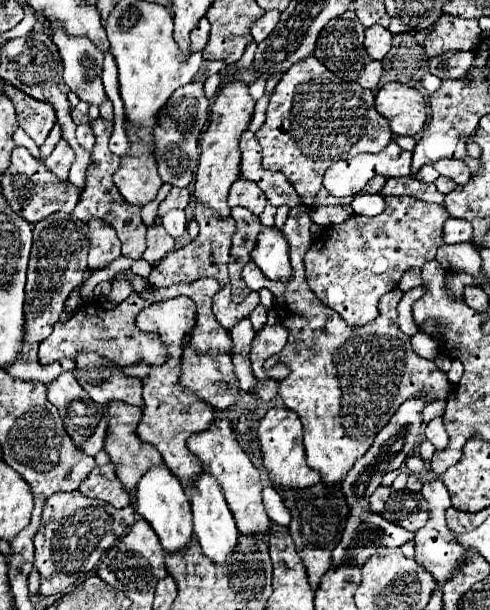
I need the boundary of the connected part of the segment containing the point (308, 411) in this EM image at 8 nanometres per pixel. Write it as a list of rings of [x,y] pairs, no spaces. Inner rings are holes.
[[[298,206],[298,208],[290,210],[290,216],[281,229],[290,245],[289,256],[293,273],[292,280],[288,284],[268,280],[262,274],[262,270],[258,266],[254,266],[254,262],[248,262],[244,266],[242,280],[248,284],[250,290],[268,288],[270,292],[274,292],[276,300],[280,302],[274,306],[274,310],[278,312],[280,322],[290,330],[290,338],[288,338],[286,348],[272,358],[274,358],[274,364],[276,362],[288,364],[292,372],[288,378],[284,378],[280,382],[278,392],[280,392],[286,408],[294,410],[302,420],[306,464],[312,470],[316,470],[326,484],[340,484],[344,480],[344,474],[348,474],[348,470],[354,466],[354,462],[366,454],[366,450],[372,446],[378,430],[388,424],[390,416],[398,410],[398,406],[406,398],[416,396],[420,392],[428,392],[432,396],[430,402],[436,398],[444,400],[448,396],[450,384],[448,384],[446,374],[440,372],[434,362],[414,354],[414,350],[410,346],[410,336],[400,332],[400,328],[396,324],[396,306],[404,294],[400,288],[384,294],[378,304],[378,308],[380,308],[378,318],[374,322],[368,322],[366,326],[358,326],[358,328],[348,326],[334,310],[330,310],[328,306],[322,306],[322,302],[310,292],[310,288],[306,284],[306,276],[304,276],[304,254],[310,250],[312,240],[314,240],[310,234],[310,224],[312,224],[312,220],[308,216],[308,208]]]

